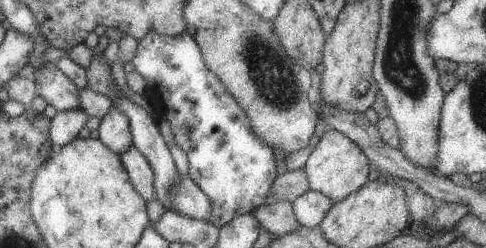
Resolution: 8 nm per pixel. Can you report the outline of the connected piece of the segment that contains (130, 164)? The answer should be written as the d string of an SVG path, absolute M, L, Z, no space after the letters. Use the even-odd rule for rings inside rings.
M130 144L119 155L120 161L132 182L136 193L140 195L145 202L155 197L154 193L154 174L146 158L136 149L136 146Z

